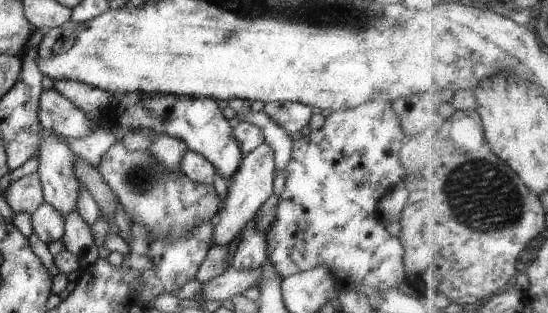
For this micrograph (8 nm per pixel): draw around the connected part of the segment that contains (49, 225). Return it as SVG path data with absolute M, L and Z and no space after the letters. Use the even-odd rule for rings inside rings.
M45 201L30 214L32 232L47 245L59 240L64 233L64 216Z

